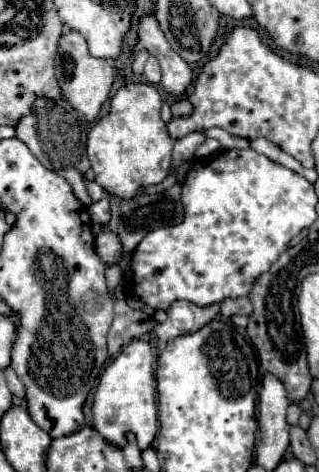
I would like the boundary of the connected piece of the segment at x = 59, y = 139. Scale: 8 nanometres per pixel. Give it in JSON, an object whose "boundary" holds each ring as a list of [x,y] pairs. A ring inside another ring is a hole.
{"boundary":[[[37,99],[37,103],[33,105],[33,113],[23,117],[17,123],[17,139],[21,139],[31,153],[47,167],[47,169],[55,169],[59,171],[61,177],[65,177],[69,181],[69,185],[73,187],[75,197],[89,207],[91,205],[91,197],[87,193],[87,187],[83,183],[83,173],[81,169],[89,169],[89,161],[87,161],[87,127],[83,125],[79,113],[65,101],[49,101],[49,99]]]}

